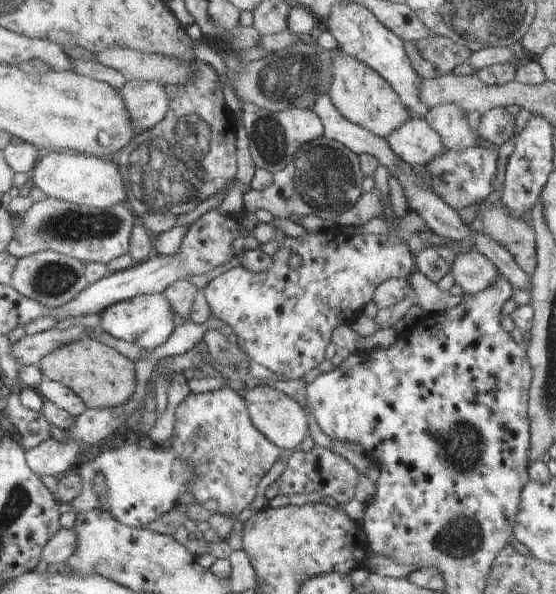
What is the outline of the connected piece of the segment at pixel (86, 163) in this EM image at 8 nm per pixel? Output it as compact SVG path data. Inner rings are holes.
M48 151L46 156L37 161L35 171L30 175L30 183L38 187L45 196L80 206L109 209L121 204L130 207L127 187L118 164L95 155L76 151Z

